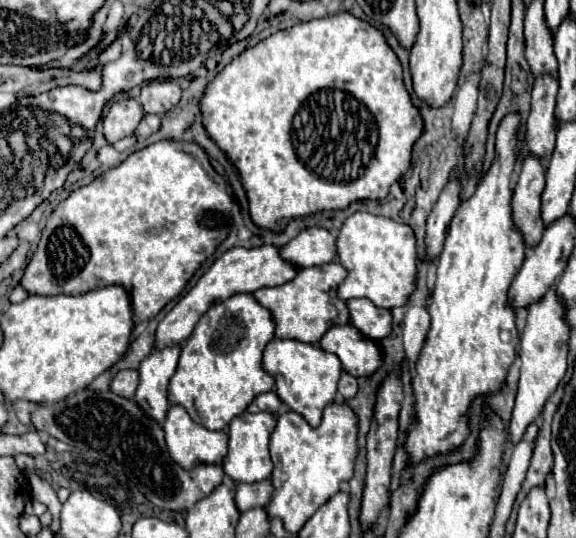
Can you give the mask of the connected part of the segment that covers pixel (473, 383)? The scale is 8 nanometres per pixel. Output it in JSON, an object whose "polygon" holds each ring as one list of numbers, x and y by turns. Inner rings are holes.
{"polygon":[[518,111,508,113,500,121,494,161,478,181,474,195,456,209,438,257,438,277,432,305,428,307,432,323,412,381,418,417,416,429,406,437,406,451,412,463,462,445,468,435,464,413,470,401,476,395,496,391,516,357,520,337,508,289,526,253,524,235,512,219,510,189,518,151,518,127]]}

